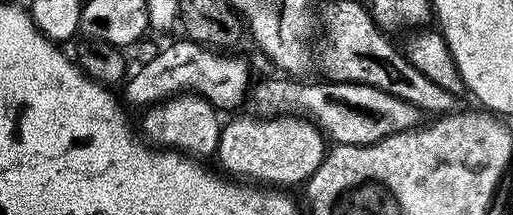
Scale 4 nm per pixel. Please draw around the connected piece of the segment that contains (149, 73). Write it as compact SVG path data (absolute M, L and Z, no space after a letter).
M178 39L172 45L160 48L153 55L153 59L142 62L139 70L132 72L126 78L128 106L143 105L150 107L176 96L184 91L198 93L204 97L216 110L235 109L248 96L252 88L251 69L243 57L234 57L231 51L216 51L206 49L195 41Z

